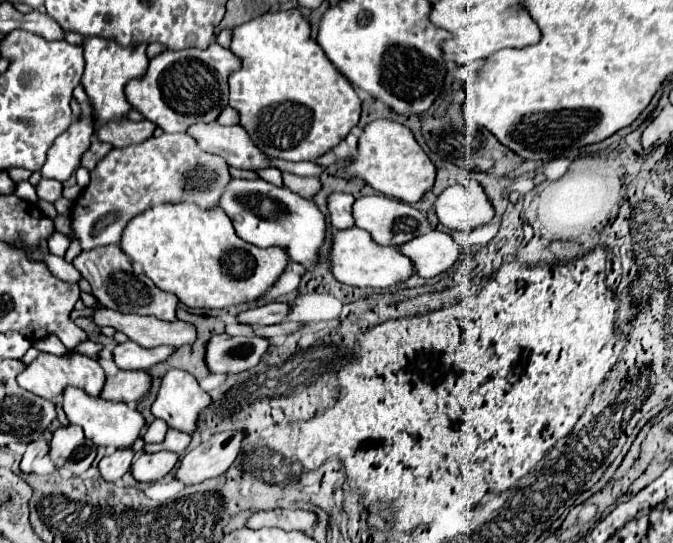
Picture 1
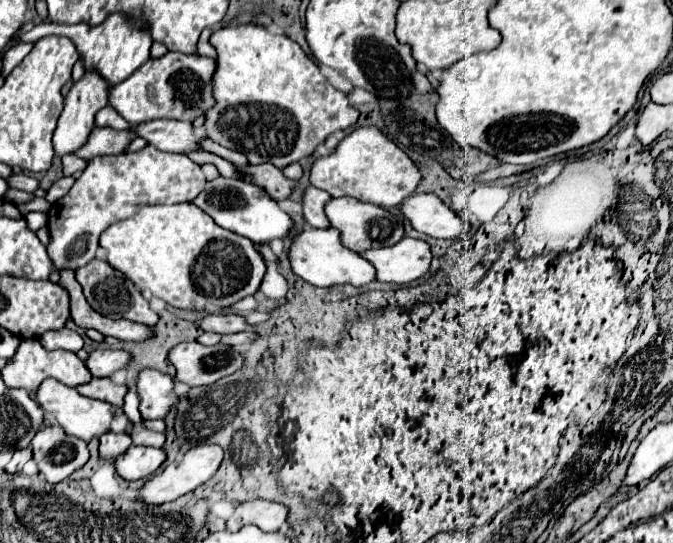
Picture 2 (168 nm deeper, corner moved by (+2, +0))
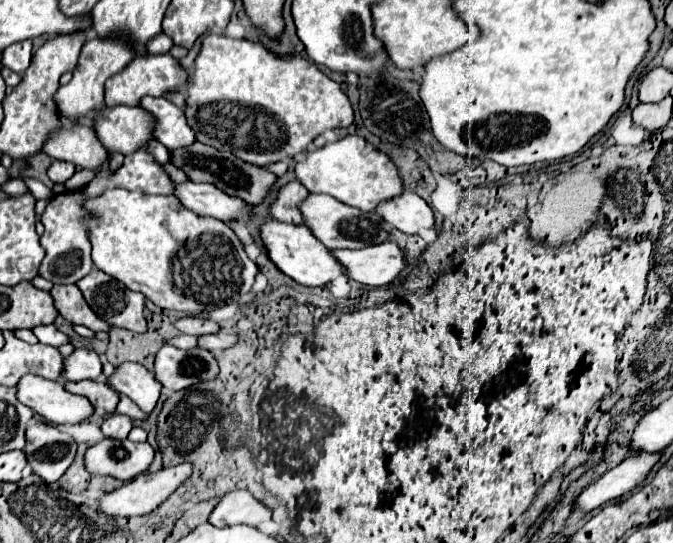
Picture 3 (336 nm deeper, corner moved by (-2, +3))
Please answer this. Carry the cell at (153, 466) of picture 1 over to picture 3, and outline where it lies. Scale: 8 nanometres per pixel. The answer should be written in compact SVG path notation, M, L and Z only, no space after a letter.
M103 438L85 454L87 470L93 474L109 474L119 480L133 480L143 474L155 460L155 450L149 442L109 440Z

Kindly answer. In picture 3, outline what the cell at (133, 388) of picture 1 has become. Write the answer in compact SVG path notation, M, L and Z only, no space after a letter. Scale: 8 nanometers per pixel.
M105 380L65 382L65 390L73 392L73 394L87 396L97 410L105 410L107 414L113 414L119 404L119 394Z

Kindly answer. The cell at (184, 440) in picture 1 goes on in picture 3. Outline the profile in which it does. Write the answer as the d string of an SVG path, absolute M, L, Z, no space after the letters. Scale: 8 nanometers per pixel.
M121 396L121 402L119 402L119 406L117 406L117 412L129 416L131 420L147 420L147 418L149 418L149 414L141 412L139 406L137 406L133 400L129 400L127 396Z

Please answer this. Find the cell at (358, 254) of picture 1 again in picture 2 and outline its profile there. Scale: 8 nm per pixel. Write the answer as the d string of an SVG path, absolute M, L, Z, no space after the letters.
M327 227L327 229L303 229L301 233L297 233L291 239L289 251L287 251L289 263L291 263L291 271L315 285L315 287L333 287L337 283L351 283L355 287L361 287L365 283L371 283L375 279L375 269L371 267L371 263L359 259L359 253L347 251L341 243L339 243L339 231Z

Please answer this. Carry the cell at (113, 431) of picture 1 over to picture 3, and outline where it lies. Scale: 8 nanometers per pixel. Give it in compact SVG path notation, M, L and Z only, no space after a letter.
M27 374L19 380L17 384L17 398L35 410L35 414L43 416L47 422L51 424L79 424L87 418L93 416L95 408L91 408L89 400L85 396L73 396L71 392L67 392L63 388L61 382L55 382L55 380L47 380L47 378L41 378L41 376L35 376L35 374Z

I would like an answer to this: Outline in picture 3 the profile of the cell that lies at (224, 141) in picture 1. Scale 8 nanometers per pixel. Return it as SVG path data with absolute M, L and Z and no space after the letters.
M115 106L95 112L95 132L111 152L133 154L155 140L155 116L145 108Z

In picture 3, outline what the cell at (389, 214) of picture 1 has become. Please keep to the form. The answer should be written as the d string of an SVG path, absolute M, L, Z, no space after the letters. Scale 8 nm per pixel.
M311 194L299 208L303 212L305 226L309 226L327 248L365 248L391 240L389 230L383 228L385 220L381 216L375 216L375 212L359 212L359 208L341 204L327 194Z

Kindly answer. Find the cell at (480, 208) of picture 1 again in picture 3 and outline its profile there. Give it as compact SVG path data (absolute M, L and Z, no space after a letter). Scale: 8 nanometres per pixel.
M403 192L401 196L387 200L375 210L391 226L405 234L419 234L421 230L435 230L435 214L431 206L415 192Z

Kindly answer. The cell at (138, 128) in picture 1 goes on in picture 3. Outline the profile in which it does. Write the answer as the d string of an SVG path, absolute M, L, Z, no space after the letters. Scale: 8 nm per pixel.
M73 126L57 130L43 146L43 152L49 154L51 158L65 160L79 168L89 170L97 170L109 158L107 148L103 148L101 140L89 126Z

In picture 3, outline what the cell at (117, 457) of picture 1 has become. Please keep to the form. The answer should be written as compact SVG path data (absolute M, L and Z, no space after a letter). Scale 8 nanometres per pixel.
M111 414L101 426L103 436L105 438L113 438L113 440L125 440L129 436L131 428L133 428L131 418L121 416L121 414Z

